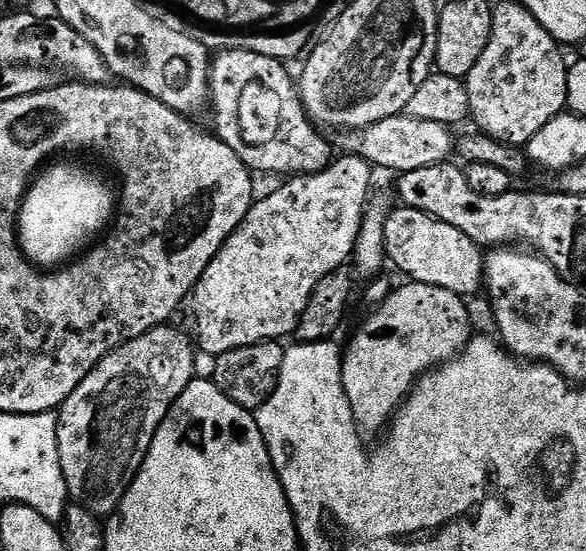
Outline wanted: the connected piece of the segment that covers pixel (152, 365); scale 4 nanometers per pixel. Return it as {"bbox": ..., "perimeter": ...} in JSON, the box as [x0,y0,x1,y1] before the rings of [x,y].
{"bbox":[58,327,196,517],"perimeter":[[[171,327],[154,328],[113,349],[96,368],[92,368],[81,386],[77,386],[77,390],[73,390],[62,408],[58,409],[59,457],[70,499],[95,517],[110,517],[119,507],[128,486],[135,481],[135,475],[147,457],[161,422],[175,405],[175,399],[196,379],[196,345],[190,335],[187,337],[181,329]]]}

